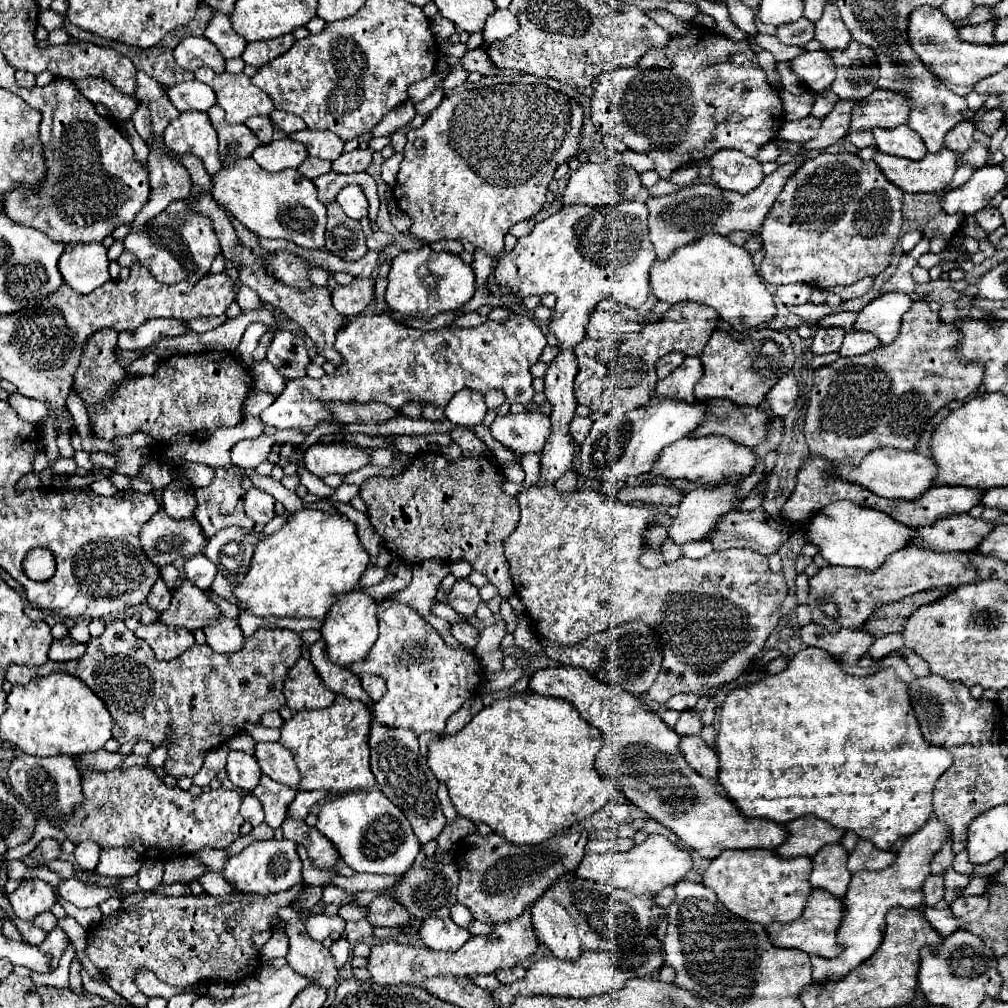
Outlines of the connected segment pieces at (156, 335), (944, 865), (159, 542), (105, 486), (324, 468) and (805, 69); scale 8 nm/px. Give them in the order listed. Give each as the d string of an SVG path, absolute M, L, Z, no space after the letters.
M148 320L148 322L144 322L140 328L136 328L132 332L120 332L116 346L120 350L142 350L142 348L148 348L148 346L164 340L164 338L180 336L184 332L188 332L186 322Z
M948 842L948 844L944 844L944 848L936 854L936 858L934 858L934 862L932 862L932 874L938 874L938 876L942 876L948 868L950 868L950 864L952 864L952 858L954 858L954 852L952 852L952 842Z
M164 508L158 510L140 532L144 552L156 566L166 566L180 556L190 558L202 554L208 540L200 524L192 520L174 520Z
M102 478L102 480L94 480L92 482L92 490L100 496L114 496L118 490L112 486L112 482L108 478Z
M316 442L304 454L306 468L324 478L328 474L350 474L370 462L370 454L358 446L346 446L342 442Z
M804 52L792 62L792 70L806 82L812 92L822 92L834 82L834 64L826 52Z

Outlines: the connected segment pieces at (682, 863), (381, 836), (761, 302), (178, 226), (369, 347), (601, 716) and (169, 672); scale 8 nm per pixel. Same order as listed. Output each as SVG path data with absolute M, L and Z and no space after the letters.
M648 836L646 842L630 848L628 852L608 852L608 854L586 854L574 872L582 880L592 880L598 884L608 884L612 888L622 888L632 892L634 896L642 896L646 892L658 894L666 886L674 886L680 882L688 870L692 868L692 858L688 852L674 846L664 836Z
M358 790L328 800L318 812L316 830L332 840L340 858L356 872L402 876L420 852L406 816L380 790Z
M708 234L696 244L678 248L666 262L656 260L650 272L650 288L658 300L668 304L680 304L686 300L710 306L738 332L760 328L776 318L772 294L756 274L752 256L742 246L728 242L726 236Z
M184 200L168 204L168 208L152 218L148 224L144 224L140 232L130 232L124 240L124 246L162 284L198 282L210 272L214 258L222 252L218 238L212 232L212 224L208 224L206 216L192 212L192 208L188 208Z
M386 314L356 316L336 334L334 350L342 356L342 364L334 373L320 379L305 376L288 380L284 392L260 418L262 424L298 430L308 436L320 422L338 424L326 406L328 402L382 402L394 410L408 402L446 408L450 398L464 388L480 394L496 388L504 392L508 404L520 402L528 410L536 410L530 366L538 362L544 346L544 330L524 314L510 314L504 322L486 320L476 328L440 328L432 332L412 330Z
M572 666L538 670L530 678L530 690L540 696L552 696L552 698L572 702L572 706L578 710L578 714L586 722L596 726L604 738L602 748L594 760L594 766L600 772L600 776L618 784L624 792L624 796L630 800L630 804L644 810L652 820L660 822L662 826L670 828L688 848L698 852L702 858L712 860L722 850L728 850L728 848L730 850L748 850L748 848L776 850L784 842L786 832L780 824L766 820L766 818L746 818L744 814L740 814L740 810L734 806L732 800L728 800L726 796L722 795L724 789L717 779L700 778L696 772L692 772L692 768L688 766L688 762L684 760L684 756L678 748L680 736L670 726L666 726L666 722L646 702L642 702L642 698L632 696L630 692L626 692L620 686L604 684L604 682L596 680L594 676L590 676L586 670L572 668Z
M122 620L110 622L104 636L92 638L82 658L70 662L52 662L40 668L12 666L6 680L12 684L28 684L34 676L64 672L84 680L92 692L106 704L114 718L112 738L120 744L130 740L148 740L152 748L166 742L168 758L164 770L174 776L194 776L204 756L228 742L246 724L260 724L262 714L278 712L286 706L282 694L288 670L300 658L300 634L292 630L258 628L244 648L232 656L212 652L206 644L194 644L180 658L160 662L152 656L152 648L130 632Z

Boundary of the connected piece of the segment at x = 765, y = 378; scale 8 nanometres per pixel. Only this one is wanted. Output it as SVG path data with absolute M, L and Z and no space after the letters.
M716 330L710 336L700 360L704 366L704 376L694 386L696 398L728 398L738 406L760 406L776 380L792 370L794 350L784 332L772 332L772 338L768 338L768 332L762 332L752 340L746 338L736 342L728 332Z

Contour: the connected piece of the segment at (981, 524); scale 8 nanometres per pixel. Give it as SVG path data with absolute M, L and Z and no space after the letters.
M958 514L938 520L934 526L920 528L920 540L916 540L916 544L920 544L922 548L936 548L936 552L968 552L974 550L980 540L984 540L992 530L994 522Z

